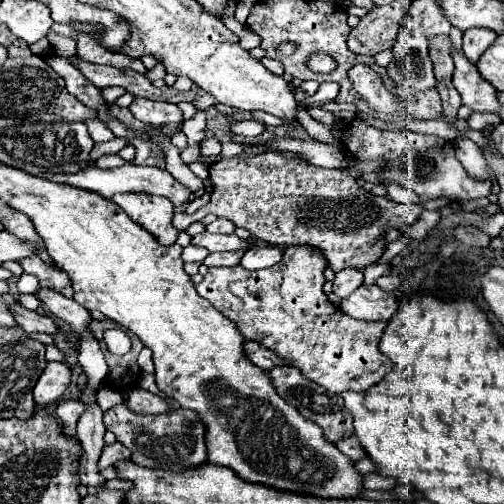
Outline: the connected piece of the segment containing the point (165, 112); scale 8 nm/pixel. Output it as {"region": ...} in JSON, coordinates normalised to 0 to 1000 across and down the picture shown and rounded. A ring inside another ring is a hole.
{"region":[[[270,194],[258,210],[258,222],[266,226],[266,234],[274,234],[290,246],[306,246],[306,250],[365,242],[357,214],[349,206],[333,206],[333,202],[298,202],[286,194]]]}

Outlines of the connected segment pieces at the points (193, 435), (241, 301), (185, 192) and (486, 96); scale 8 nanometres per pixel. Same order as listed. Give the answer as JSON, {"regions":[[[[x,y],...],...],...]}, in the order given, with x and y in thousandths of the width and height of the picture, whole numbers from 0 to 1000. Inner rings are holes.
{"regions":[[[[234,802],[230,813],[206,817],[210,853],[226,857],[230,873],[242,877],[262,897],[262,917],[286,929],[313,933],[377,933],[393,929],[413,913],[409,897],[409,841],[397,833],[393,817],[357,810],[353,817],[313,821],[313,825],[266,825],[250,813],[250,802]]],[[[575,488],[563,496],[560,520],[540,532],[524,536],[484,536],[480,528],[421,530],[405,556],[389,567],[389,579],[417,595],[417,603],[437,615],[448,631],[456,631],[468,651],[484,663],[488,675],[504,675],[544,698],[560,714],[567,714],[575,726],[595,730],[595,738],[623,754],[627,762],[643,766],[655,778],[679,782],[687,774],[714,774],[750,762],[774,734],[778,718],[750,694],[750,679],[758,671],[758,659],[766,651],[766,639],[710,639],[694,631],[690,623],[679,623],[675,611],[655,603],[651,587],[643,583],[639,567],[647,560],[643,552],[647,536],[647,512],[615,488]]],[[[246,325],[246,329],[222,333],[222,337],[202,337],[194,329],[179,329],[179,333],[167,333],[167,337],[147,341],[147,345],[83,341],[75,349],[103,357],[103,361],[115,361],[115,365],[135,365],[135,369],[151,369],[151,373],[163,373],[175,381],[190,381],[210,397],[222,397],[222,389],[234,381],[286,381],[286,385],[302,385],[302,389],[325,389],[345,405],[345,413],[373,405],[377,385],[381,385],[369,369],[361,369],[353,357],[345,357],[345,349],[333,337],[302,333],[302,329],[274,329],[274,325]]],[[[901,95],[901,175],[909,179],[917,206],[940,222],[992,222],[992,202],[984,198],[984,179],[972,171],[944,139],[944,131],[921,115],[913,99]]]]}

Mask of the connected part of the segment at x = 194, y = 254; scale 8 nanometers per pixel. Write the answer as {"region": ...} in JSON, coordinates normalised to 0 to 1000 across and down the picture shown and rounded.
{"region":[[[377,484],[377,488],[369,488],[365,500],[361,500],[361,516],[365,516],[365,520],[393,520],[393,524],[401,524],[413,504],[417,504],[417,500],[413,500],[409,492]]]}

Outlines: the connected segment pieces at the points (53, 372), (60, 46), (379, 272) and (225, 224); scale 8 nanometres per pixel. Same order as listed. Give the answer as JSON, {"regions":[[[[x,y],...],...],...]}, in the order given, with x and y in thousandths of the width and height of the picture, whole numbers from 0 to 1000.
{"regions":[[[[95,718],[95,726],[87,730],[83,746],[75,750],[71,766],[67,766],[67,798],[75,806],[95,806],[103,798],[111,798],[127,774],[139,766],[139,750],[143,738],[119,722],[119,718]]],[[[99,60],[91,67],[91,75],[95,75],[99,91],[107,91],[107,107],[111,111],[119,111],[127,119],[139,119],[147,111],[147,103],[151,103],[151,79],[143,79],[135,71],[123,71],[123,67],[111,67],[107,60]]],[[[744,522],[734,528],[728,528],[720,536],[722,544],[720,563],[722,565],[742,563],[754,548],[770,544],[772,536],[774,530],[768,524]]],[[[429,437],[429,440],[413,444],[409,456],[421,460],[421,464],[460,464],[464,460],[464,444],[456,437]]]]}

